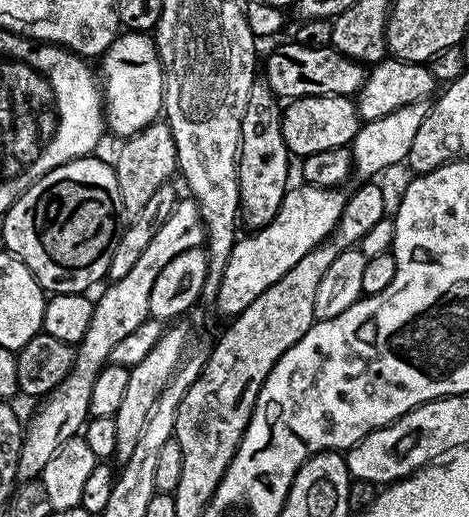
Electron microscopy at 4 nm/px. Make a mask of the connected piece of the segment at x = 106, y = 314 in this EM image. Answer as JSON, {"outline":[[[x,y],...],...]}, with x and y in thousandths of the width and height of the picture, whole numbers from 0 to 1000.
{"outline":[[[407,385],[377,387],[371,408],[362,408],[354,431],[337,439],[328,462],[320,462],[320,472],[286,507],[286,516],[277,516],[277,526],[260,532],[260,540],[220,553],[222,569],[203,576],[196,594],[192,632],[183,632],[183,648],[175,648],[175,656],[160,669],[162,692],[158,710],[149,710],[149,725],[141,725],[141,733],[132,733],[132,741],[79,781],[85,785],[79,787],[68,816],[62,822],[58,816],[49,832],[34,905],[34,921],[43,930],[79,928],[92,917],[98,896],[115,888],[124,865],[132,865],[132,857],[177,832],[192,807],[188,789],[192,756],[200,756],[200,733],[209,733],[215,716],[232,704],[243,671],[269,648],[292,640],[320,613],[320,563],[328,563],[328,547],[337,532],[345,532],[345,516],[354,516],[362,501],[380,501],[380,493],[397,485],[429,480],[437,466],[435,426],[426,420],[418,391]]]}

